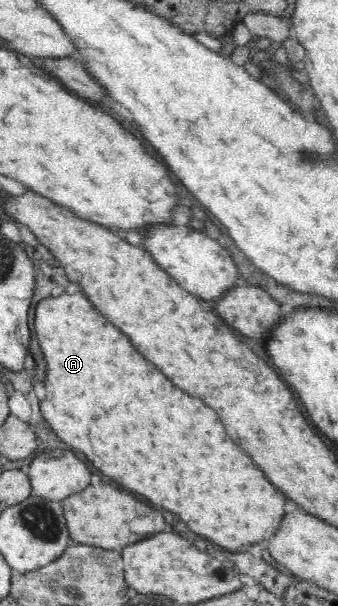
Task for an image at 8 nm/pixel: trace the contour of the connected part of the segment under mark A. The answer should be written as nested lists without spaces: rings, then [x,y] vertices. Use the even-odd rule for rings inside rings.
[[[82,291],[74,294],[64,292],[58,298],[50,297],[38,302],[34,320],[38,342],[48,366],[46,398],[39,402],[40,409],[46,423],[60,440],[82,452],[104,476],[114,478],[122,488],[128,488],[130,492],[136,492],[178,514],[192,532],[206,536],[224,550],[238,552],[244,544],[264,544],[278,530],[284,516],[284,496],[266,480],[250,456],[232,442],[218,420],[218,414],[200,398],[192,398],[172,384],[154,364],[130,346],[130,340],[126,340],[114,324],[96,312]]]

